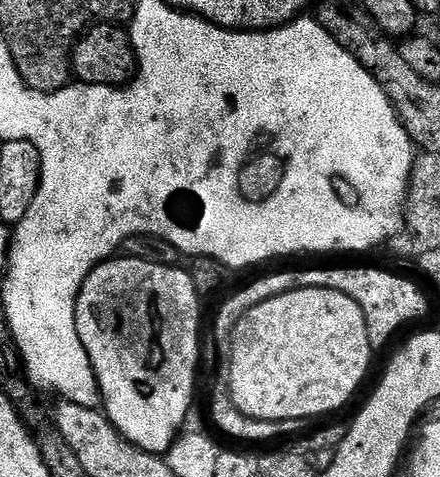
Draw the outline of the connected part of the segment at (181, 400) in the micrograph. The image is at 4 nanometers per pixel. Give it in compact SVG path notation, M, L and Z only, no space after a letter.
M114 256L108 262L101 262L85 277L85 282L80 286L81 291L77 297L75 308L75 324L79 332L79 340L83 340L83 348L87 348L87 356L91 360L91 368L97 377L101 389L101 406L109 423L115 427L122 438L146 450L149 454L158 456L168 455L169 449L182 433L181 425L193 406L193 389L197 386L197 361L201 358L201 302L202 295L197 293L195 284L191 280L188 269L180 265L164 266L163 264L147 264L147 260L130 258L128 256Z

